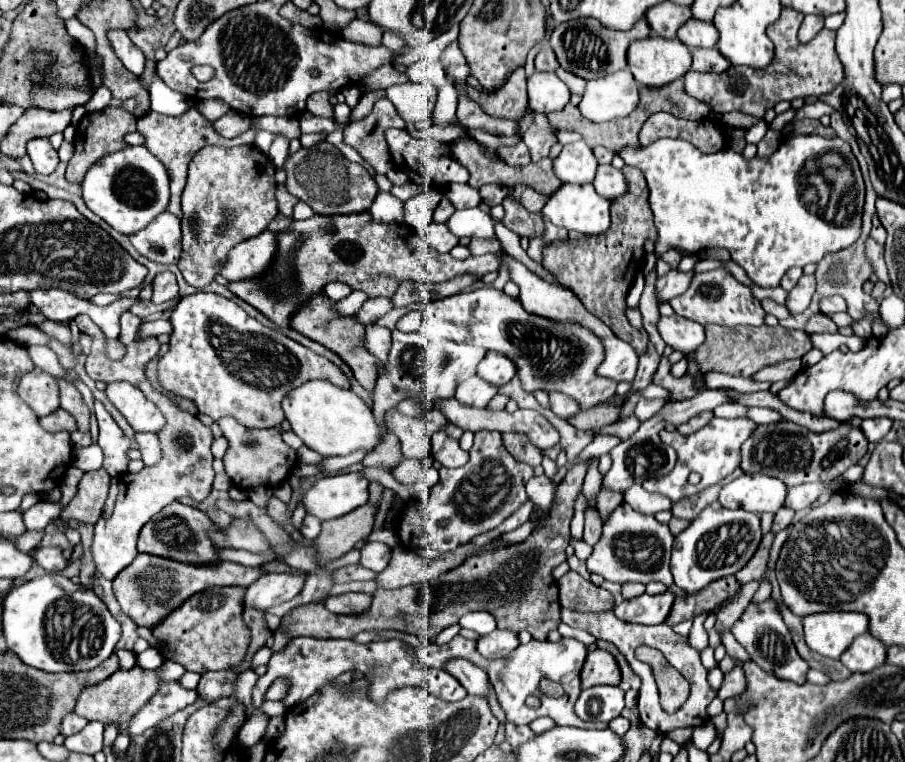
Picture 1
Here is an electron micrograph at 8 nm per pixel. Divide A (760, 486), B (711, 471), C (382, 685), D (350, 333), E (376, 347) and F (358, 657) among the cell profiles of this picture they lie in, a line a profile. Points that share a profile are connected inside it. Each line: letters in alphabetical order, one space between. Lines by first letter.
A
B
C F
D
E

